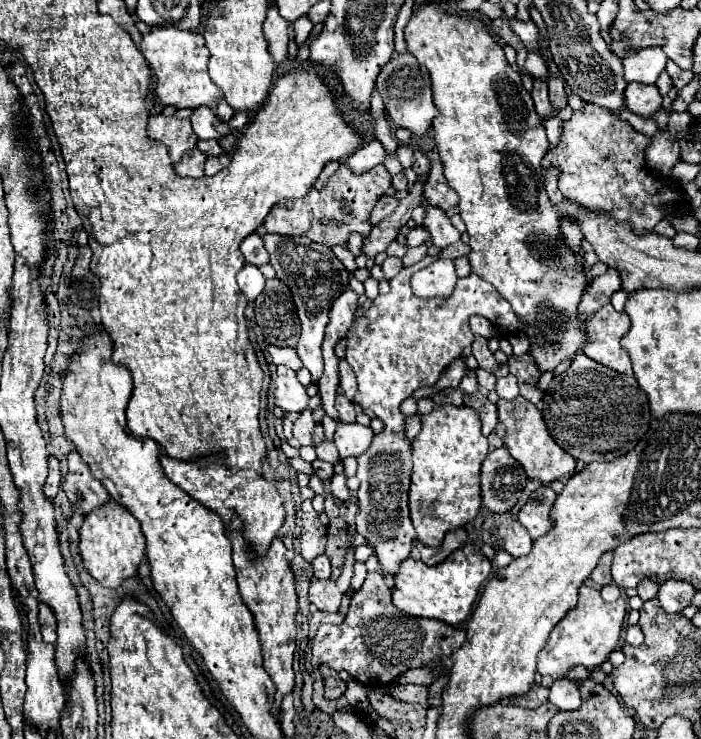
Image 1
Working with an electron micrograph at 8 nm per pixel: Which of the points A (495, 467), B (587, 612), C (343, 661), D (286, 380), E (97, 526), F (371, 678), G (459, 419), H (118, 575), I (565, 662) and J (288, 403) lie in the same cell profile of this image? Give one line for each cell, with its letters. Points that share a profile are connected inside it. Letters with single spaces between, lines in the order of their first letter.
A
B I
C F
D J
E H
G

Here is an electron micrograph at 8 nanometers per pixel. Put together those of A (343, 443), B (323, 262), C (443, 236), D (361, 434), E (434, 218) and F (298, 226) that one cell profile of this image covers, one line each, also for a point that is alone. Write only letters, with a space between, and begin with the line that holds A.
A D
B
C E
F

